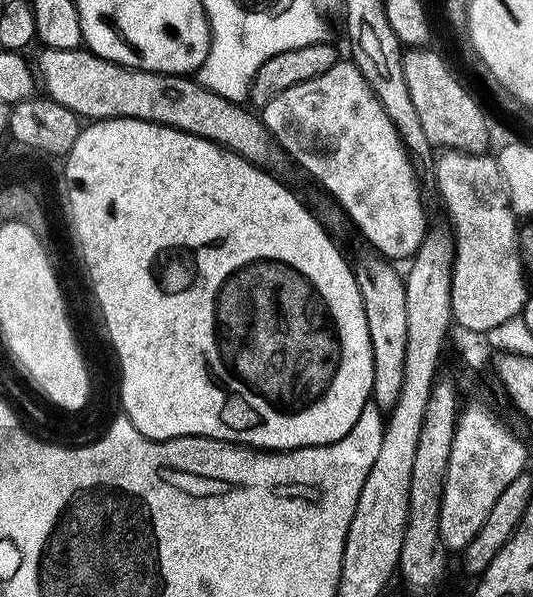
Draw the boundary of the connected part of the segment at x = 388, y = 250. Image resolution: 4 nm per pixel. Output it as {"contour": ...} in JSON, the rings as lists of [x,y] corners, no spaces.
{"contour":[[[341,59],[335,67],[331,67],[331,71],[323,71],[323,75],[315,75],[315,79],[307,79],[307,83],[295,83],[295,87],[287,87],[287,91],[282,91],[280,95],[275,95],[275,99],[271,99],[271,103],[267,103],[259,113],[261,121],[268,129],[273,132],[273,139],[285,151],[290,158],[293,157],[345,208],[345,213],[351,220],[357,224],[357,229],[370,241],[372,248],[380,253],[386,259],[398,259],[397,257],[405,257],[404,259],[412,259],[419,251],[419,247],[425,241],[427,226],[425,226],[425,205],[421,202],[421,185],[417,182],[417,173],[413,170],[415,166],[414,158],[410,157],[409,150],[406,149],[401,137],[397,134],[395,123],[391,123],[391,119],[387,115],[387,111],[383,111],[383,103],[379,103],[377,96],[371,91],[371,87],[367,83],[367,79],[363,79],[363,75],[353,64],[352,60]]]}

